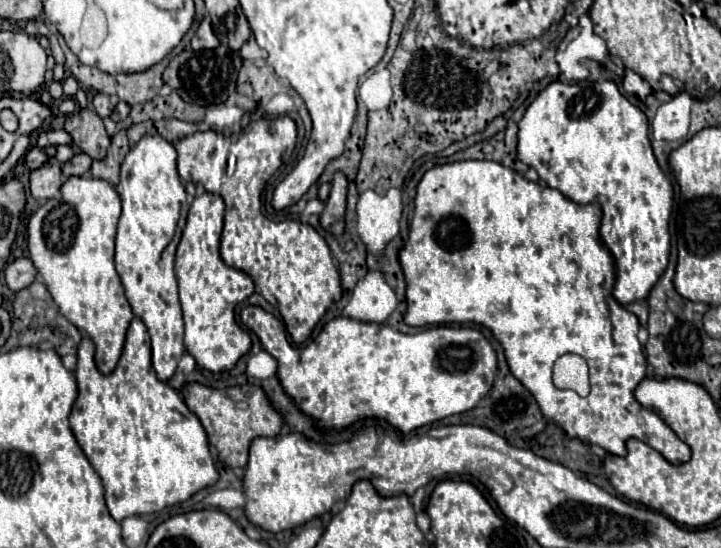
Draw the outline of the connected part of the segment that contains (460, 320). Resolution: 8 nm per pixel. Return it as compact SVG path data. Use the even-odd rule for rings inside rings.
M460 160L460 162L448 162L448 164L440 164L440 166L430 168L416 186L414 218L410 222L408 240L406 240L404 248L398 252L398 260L400 260L400 266L402 266L404 278L406 278L406 304L408 304L408 308L406 308L406 314L404 314L404 322L408 326L464 324L464 322L474 322L474 324L486 326L496 336L496 340L502 344L504 356L506 356L506 362L508 362L508 368L510 368L512 376L518 382L524 382L524 386L528 386L528 392L536 398L544 418L554 420L566 432L568 438L578 438L578 440L582 440L586 444L596 444L596 446L600 446L606 452L616 454L616 456L626 456L626 440L628 438L638 438L638 440L650 444L654 450L658 450L672 464L688 462L690 460L690 446L686 442L682 442L676 436L676 432L672 428L668 428L668 424L658 414L654 414L650 410L644 410L634 398L634 388L646 376L646 358L642 354L642 344L636 338L638 318L632 312L628 312L626 308L622 308L612 296L614 260L612 260L612 254L606 250L606 246L600 240L600 234L598 234L600 220L602 220L602 210L600 210L598 204L576 204L576 202L564 198L558 190L542 186L538 182L530 182L522 174L518 174L516 170L508 170L506 166L502 166L498 162L492 162L492 160ZM450 222L456 224L456 236L448 236L448 234L444 236L444 228L448 228ZM566 352L578 354L588 362L588 368L590 368L590 394L586 398L580 398L572 390L558 390L552 384L552 364L554 364L554 360L558 356L562 356Z

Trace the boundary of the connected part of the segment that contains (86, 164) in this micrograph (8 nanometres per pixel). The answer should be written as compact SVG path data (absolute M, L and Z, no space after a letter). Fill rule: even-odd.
M76 154L72 160L64 162L62 164L62 174L68 178L68 176L82 176L90 170L90 162L92 158L88 158L88 154Z

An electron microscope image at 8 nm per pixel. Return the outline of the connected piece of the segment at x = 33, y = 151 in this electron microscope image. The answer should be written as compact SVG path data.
M38 147L29 149L24 156L25 164L31 170L38 168L38 166L42 166L42 164L44 164L48 159L48 156L44 154L44 149Z

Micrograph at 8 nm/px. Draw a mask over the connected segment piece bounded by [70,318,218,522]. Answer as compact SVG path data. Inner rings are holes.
M134 318L130 322L122 356L110 374L102 374L92 362L94 356L88 336L82 338L76 358L78 364L74 376L78 382L78 398L70 414L70 428L80 448L84 450L88 462L102 478L106 506L116 522L124 520L126 516L152 514L166 506L184 502L194 492L218 480L218 472L208 448L208 438L206 434L202 434L202 424L198 416L188 410L186 402L174 388L154 376L150 360L150 336L140 318Z

